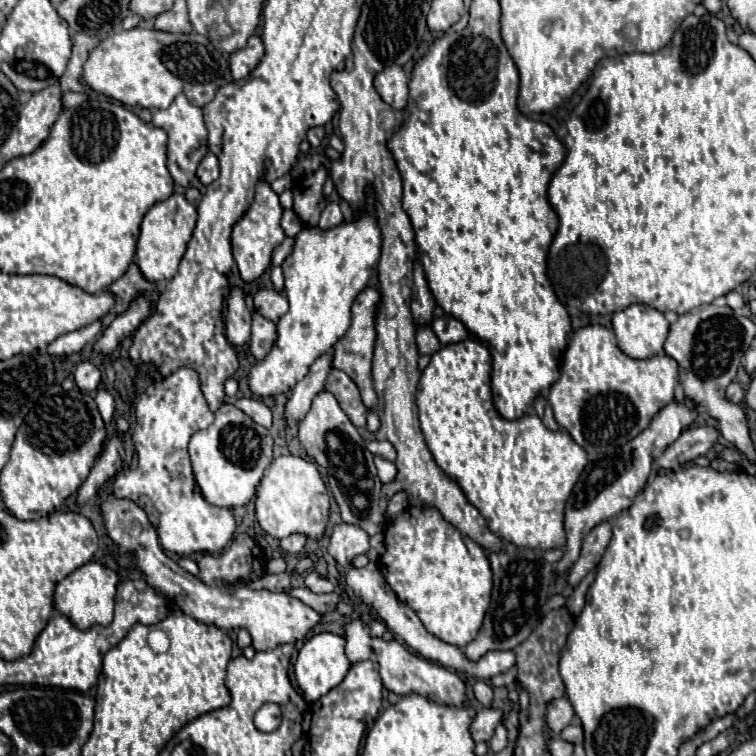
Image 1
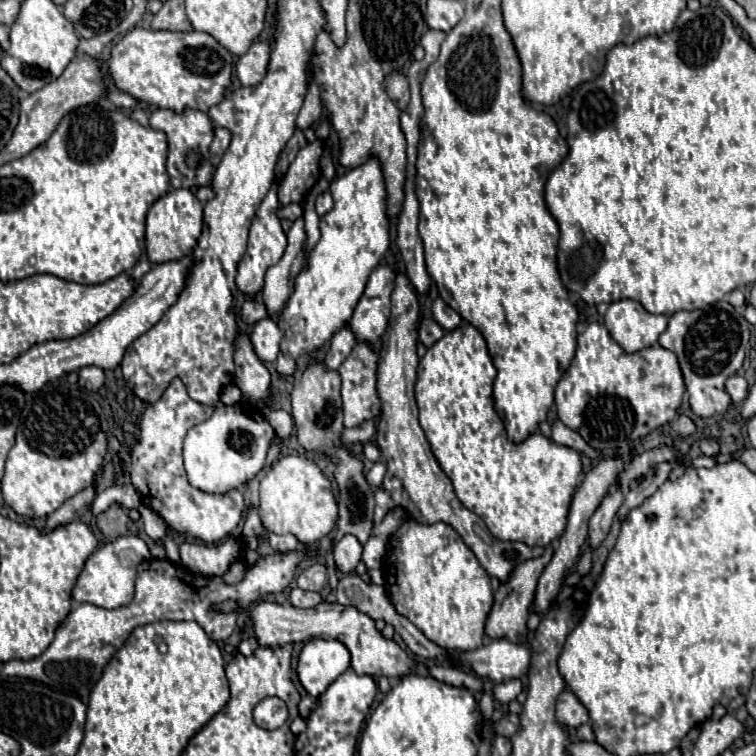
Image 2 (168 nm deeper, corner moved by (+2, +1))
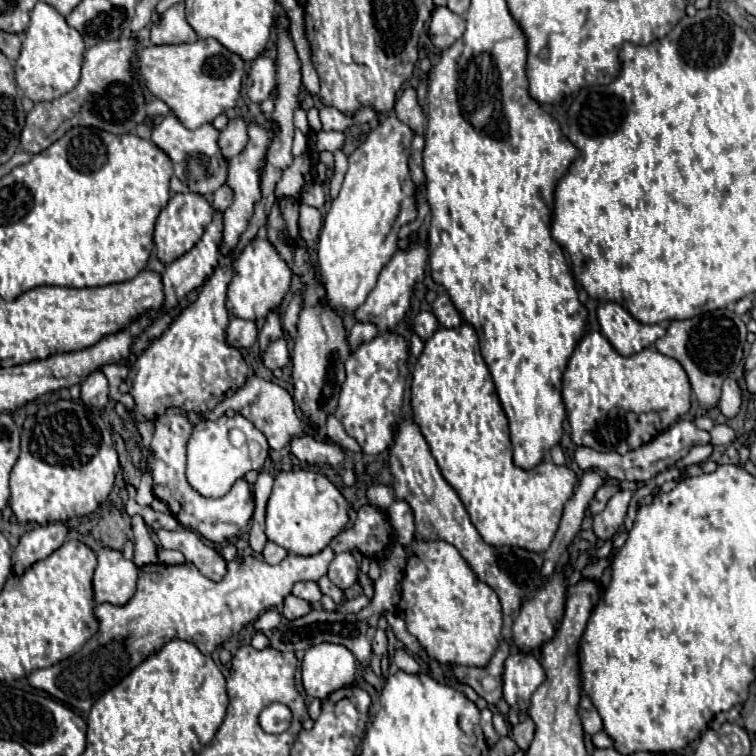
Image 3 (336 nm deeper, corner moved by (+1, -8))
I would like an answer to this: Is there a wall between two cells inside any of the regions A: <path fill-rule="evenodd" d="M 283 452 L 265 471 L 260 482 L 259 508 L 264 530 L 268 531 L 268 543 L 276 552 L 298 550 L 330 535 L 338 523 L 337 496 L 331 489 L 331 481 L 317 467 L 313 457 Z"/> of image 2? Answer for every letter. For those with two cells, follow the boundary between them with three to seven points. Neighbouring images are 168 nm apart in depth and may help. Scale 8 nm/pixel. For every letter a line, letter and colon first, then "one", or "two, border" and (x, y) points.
A: two, border (268, 532), (276, 534), (290, 533), (302, 545)

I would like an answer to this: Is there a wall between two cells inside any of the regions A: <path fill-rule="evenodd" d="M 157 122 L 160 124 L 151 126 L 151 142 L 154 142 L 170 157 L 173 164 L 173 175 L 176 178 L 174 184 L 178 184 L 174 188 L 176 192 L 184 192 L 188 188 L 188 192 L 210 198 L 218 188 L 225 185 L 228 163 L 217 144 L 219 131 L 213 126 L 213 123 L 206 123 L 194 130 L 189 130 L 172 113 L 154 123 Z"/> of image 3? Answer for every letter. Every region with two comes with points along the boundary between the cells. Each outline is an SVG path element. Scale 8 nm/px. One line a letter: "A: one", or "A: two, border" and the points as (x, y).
A: one

